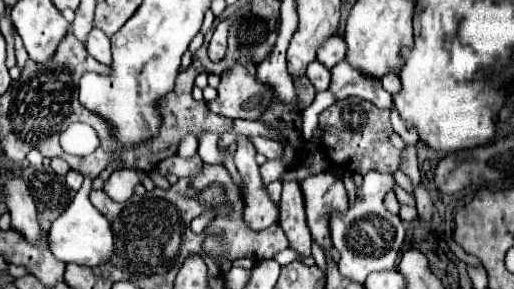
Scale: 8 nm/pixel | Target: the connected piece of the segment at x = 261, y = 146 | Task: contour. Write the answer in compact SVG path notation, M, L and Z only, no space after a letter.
M256 136L252 138L256 150L260 154L264 154L268 160L280 160L284 156L284 144L276 142L276 140L270 140L270 138L262 138L262 136Z

